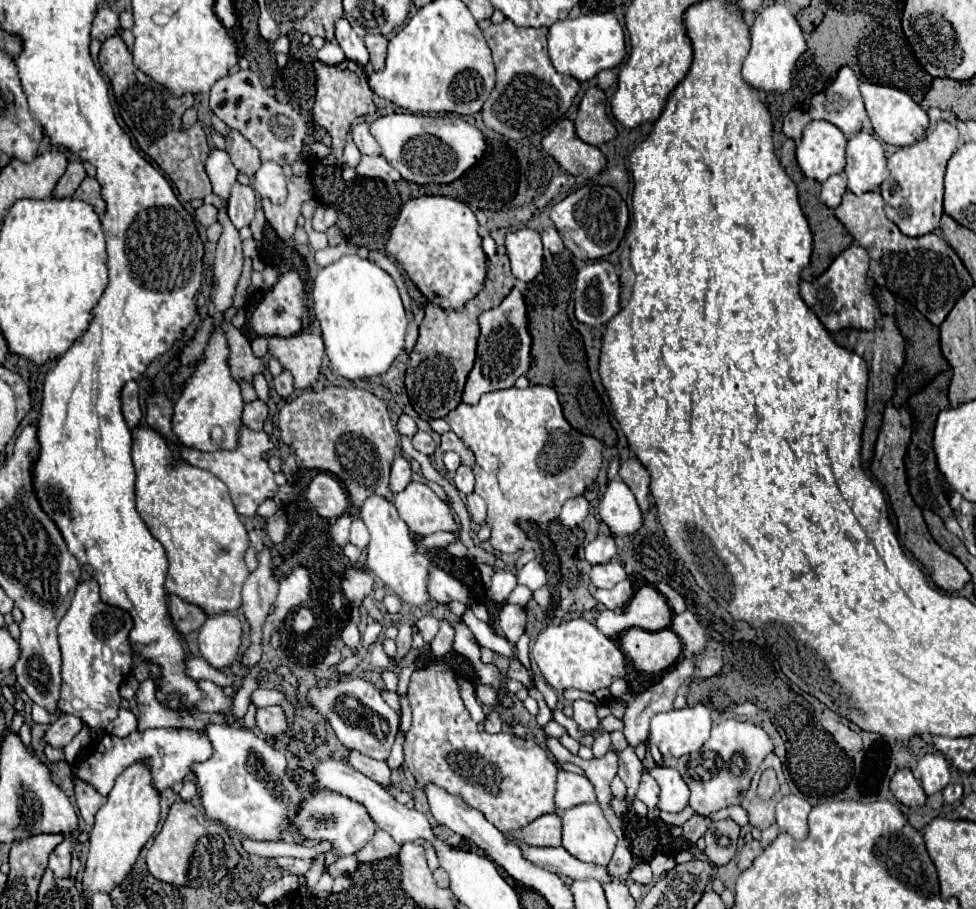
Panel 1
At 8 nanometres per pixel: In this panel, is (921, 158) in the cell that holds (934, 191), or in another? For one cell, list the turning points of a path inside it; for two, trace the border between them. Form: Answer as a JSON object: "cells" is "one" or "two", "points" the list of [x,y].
{"cells":"one","points":[[936,189],[936,174]]}

